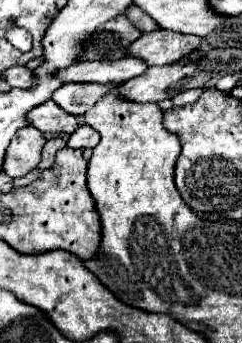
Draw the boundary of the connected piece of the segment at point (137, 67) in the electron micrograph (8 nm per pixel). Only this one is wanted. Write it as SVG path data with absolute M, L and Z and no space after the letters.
M122 57L118 61L82 61L68 71L64 71L64 83L68 81L94 81L94 83L114 83L122 85L132 77L142 75L148 69L148 63L138 57Z

